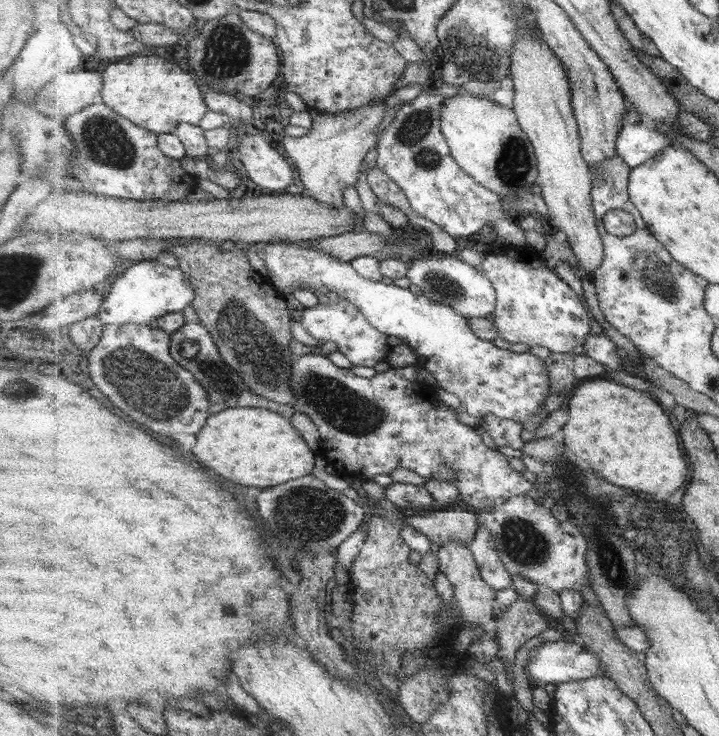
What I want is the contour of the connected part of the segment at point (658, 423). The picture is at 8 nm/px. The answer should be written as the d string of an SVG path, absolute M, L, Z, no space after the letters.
M604 377L585 381L569 398L565 444L605 480L649 494L677 492L689 478L689 460L679 448L679 434L663 406L649 393Z

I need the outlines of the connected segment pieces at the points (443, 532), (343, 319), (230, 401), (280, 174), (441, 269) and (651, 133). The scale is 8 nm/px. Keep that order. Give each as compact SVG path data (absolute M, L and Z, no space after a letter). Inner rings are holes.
M448 504L446 509L422 516L405 516L404 519L426 534L435 543L435 547L439 547L449 541L461 541L465 545L473 542L479 530L478 515L459 505Z
M339 299L338 303L319 304L313 308L304 309L301 320L302 326L313 338L323 342L333 341L341 352L355 366L372 367L377 362L387 361L393 348L389 346L389 335L383 334L359 310L358 306L348 300Z
M195 320L192 323L187 322L184 327L172 332L170 337L172 338L172 356L187 370L192 371L197 380L208 390L213 403L227 404L228 408L269 408L269 410L273 410L277 414L285 414L285 418L293 418L294 407L285 406L285 404L279 404L268 398L263 398L255 390L248 388L248 383L241 378L241 375L237 374L237 371L225 363L225 360L221 357L220 348L216 346L216 339L211 334L211 331L199 320ZM184 342L192 342L199 346L199 353L197 353L195 359L187 359L181 356L181 346L183 346Z
M247 135L237 146L248 178L262 189L285 190L293 184L296 170L263 136Z
M435 254L416 260L410 266L407 278L416 291L431 298L433 302L452 306L467 318L487 316L496 307L497 292L493 283L482 270L456 258L456 255Z
M650 122L624 123L616 140L616 152L632 168L644 165L650 158L673 145L673 141Z

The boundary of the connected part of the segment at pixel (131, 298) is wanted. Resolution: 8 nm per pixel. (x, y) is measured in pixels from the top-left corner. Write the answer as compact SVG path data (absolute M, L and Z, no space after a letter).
M157 260L139 261L117 278L97 315L106 325L148 325L159 317L181 312L192 304L195 297L193 284L181 267L169 268Z

